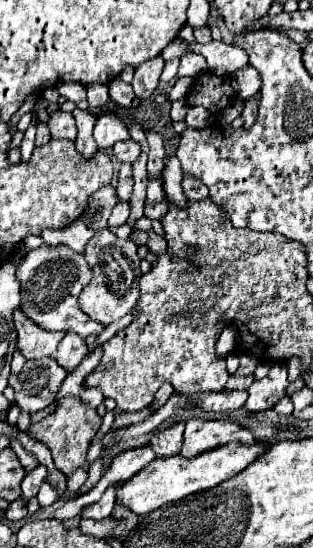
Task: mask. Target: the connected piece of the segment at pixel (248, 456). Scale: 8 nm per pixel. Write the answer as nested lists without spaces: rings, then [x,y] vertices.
[[[228,443],[228,445],[216,447],[214,451],[196,455],[192,459],[186,459],[182,455],[156,457],[142,471],[138,471],[132,479],[128,479],[124,483],[116,483],[116,505],[128,507],[136,515],[150,513],[166,503],[184,499],[186,495],[192,495],[192,493],[212,489],[218,483],[234,477],[244,467],[248,467],[258,455],[262,455],[264,449],[266,449],[266,445],[262,445],[262,443],[256,443],[254,447],[242,447],[238,443]]]

